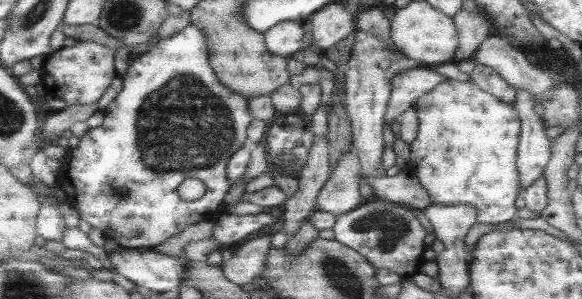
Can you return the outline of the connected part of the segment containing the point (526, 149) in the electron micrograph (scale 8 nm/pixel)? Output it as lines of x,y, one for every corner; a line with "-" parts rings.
524,90
516,91
514,110
520,119
521,132
517,147
517,170
520,186
526,190
543,175
551,154
551,131
544,126
542,117
536,114
536,95

